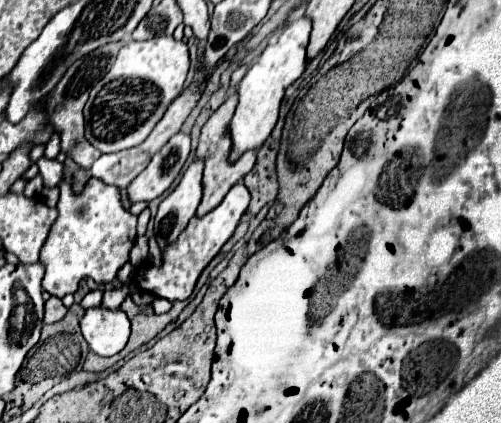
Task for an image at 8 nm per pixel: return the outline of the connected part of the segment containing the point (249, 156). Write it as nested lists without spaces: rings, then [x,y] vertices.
[[[232,92],[226,102],[210,116],[210,120],[206,122],[206,126],[202,128],[202,136],[200,136],[200,144],[198,144],[198,150],[196,150],[196,156],[200,156],[206,166],[204,166],[204,196],[202,196],[202,202],[198,206],[198,216],[202,214],[208,214],[210,210],[214,210],[214,206],[218,206],[218,202],[222,202],[222,198],[228,194],[228,190],[238,184],[256,164],[256,152],[258,150],[248,150],[246,154],[242,154],[242,158],[238,158],[236,162],[230,162],[228,160],[228,154],[230,154],[230,132],[228,132],[228,126],[230,126],[230,118],[236,110],[236,104],[238,104],[238,94]]]

